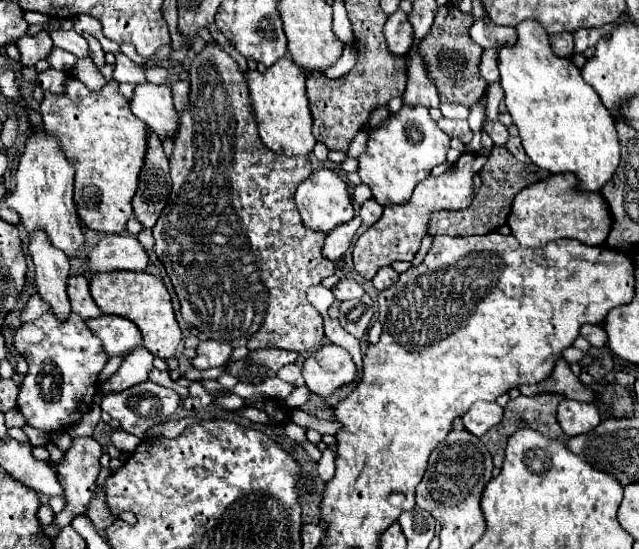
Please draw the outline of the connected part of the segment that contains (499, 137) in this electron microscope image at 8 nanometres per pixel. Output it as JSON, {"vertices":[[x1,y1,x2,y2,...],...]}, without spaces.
{"vertices":[[484,121,482,123,482,131,492,137,494,145,506,145,508,131,506,131,506,127,500,121]]}

